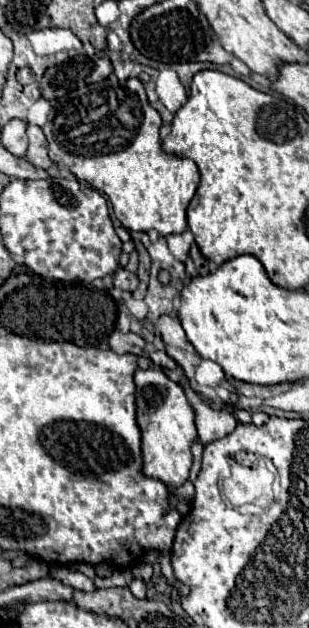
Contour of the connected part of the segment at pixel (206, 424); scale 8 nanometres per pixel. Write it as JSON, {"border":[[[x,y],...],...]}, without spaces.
{"border":[[[183,379],[179,385],[183,387],[183,391],[185,391],[191,407],[193,407],[193,411],[195,411],[195,425],[197,425],[199,439],[203,441],[203,445],[207,445],[207,441],[215,441],[215,439],[219,439],[219,437],[225,437],[225,435],[229,435],[229,433],[235,429],[237,421],[235,421],[235,417],[233,417],[231,413],[227,413],[227,411],[223,411],[223,409],[221,409],[221,411],[211,409],[211,407],[199,397],[199,393],[195,393],[195,391],[191,389],[191,385],[189,385],[187,379]]]}

